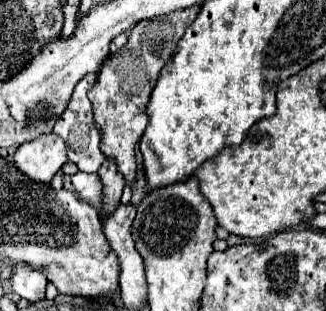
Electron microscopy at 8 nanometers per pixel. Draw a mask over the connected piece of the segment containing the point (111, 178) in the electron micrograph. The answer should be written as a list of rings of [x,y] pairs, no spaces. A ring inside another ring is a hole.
[[[107,158],[101,164],[97,174],[99,174],[101,182],[103,182],[103,210],[101,210],[101,218],[105,218],[107,214],[113,214],[113,210],[119,206],[119,198],[121,198],[121,192],[125,188],[125,180],[115,170],[115,162],[111,158]]]

